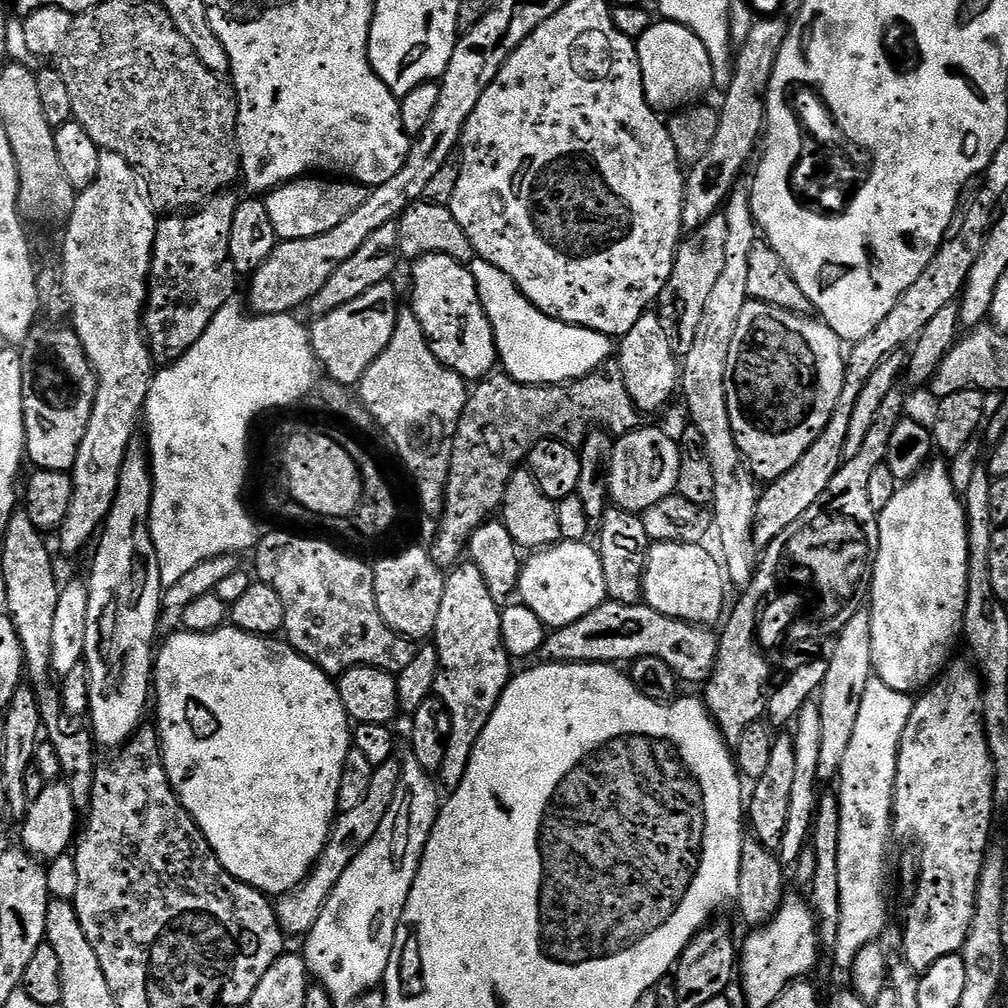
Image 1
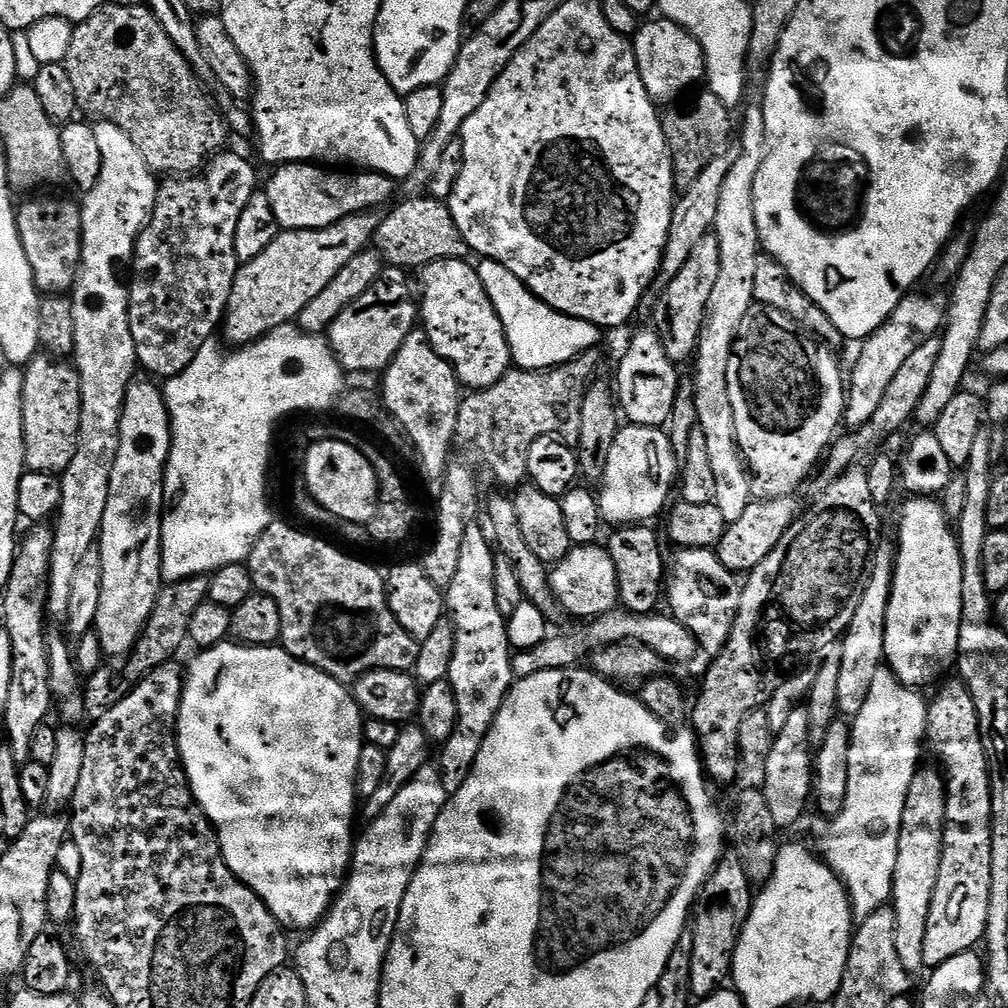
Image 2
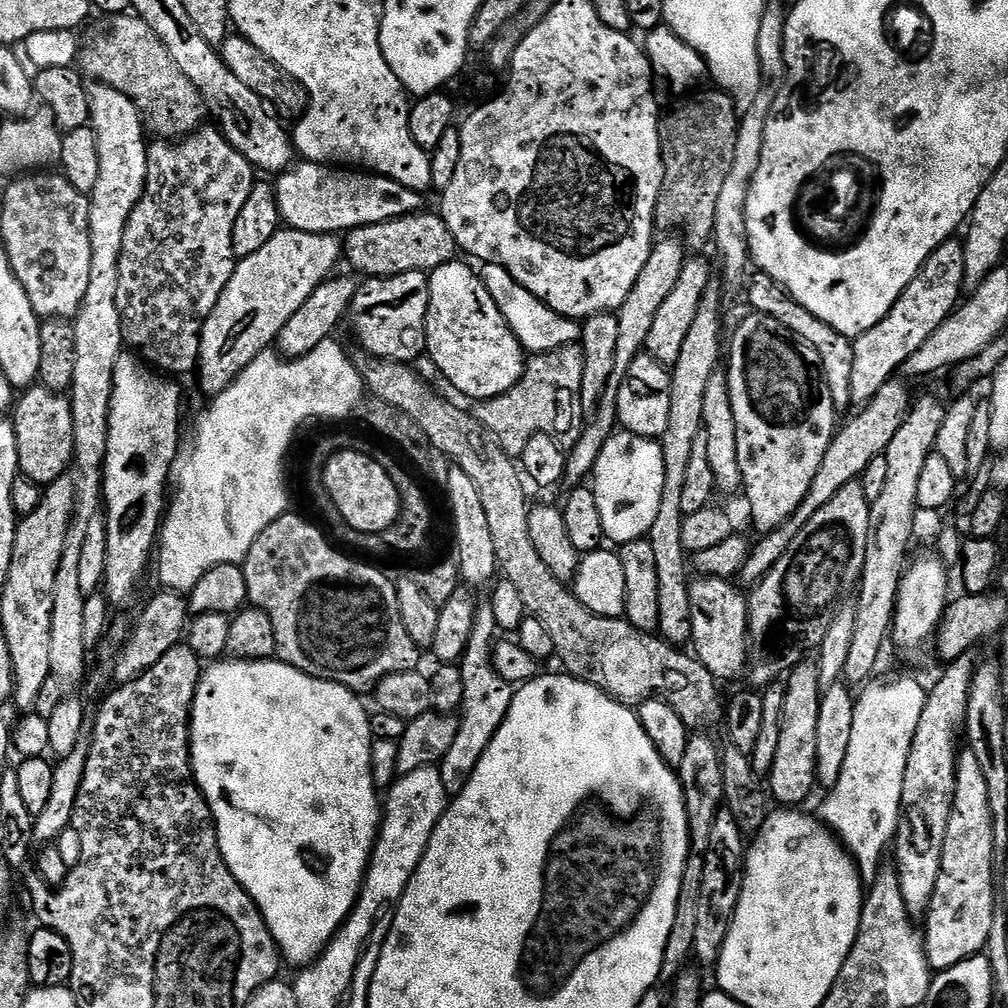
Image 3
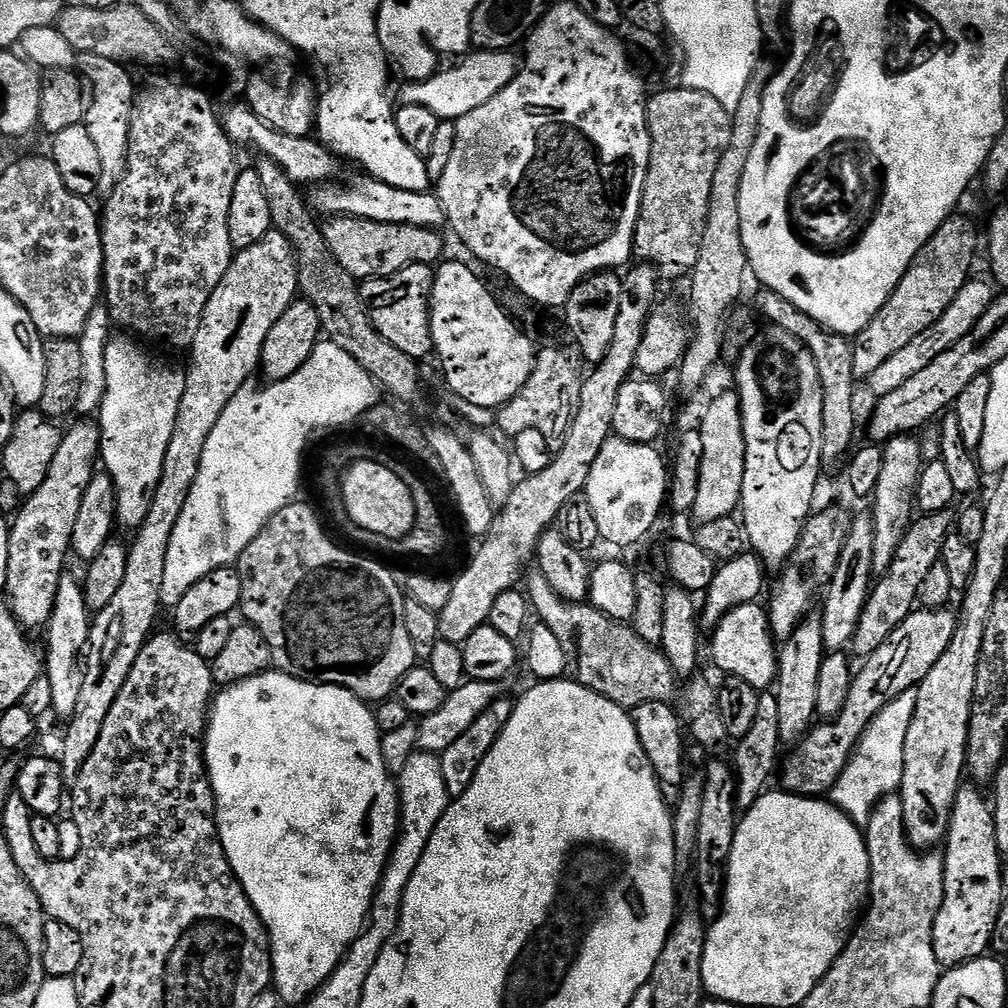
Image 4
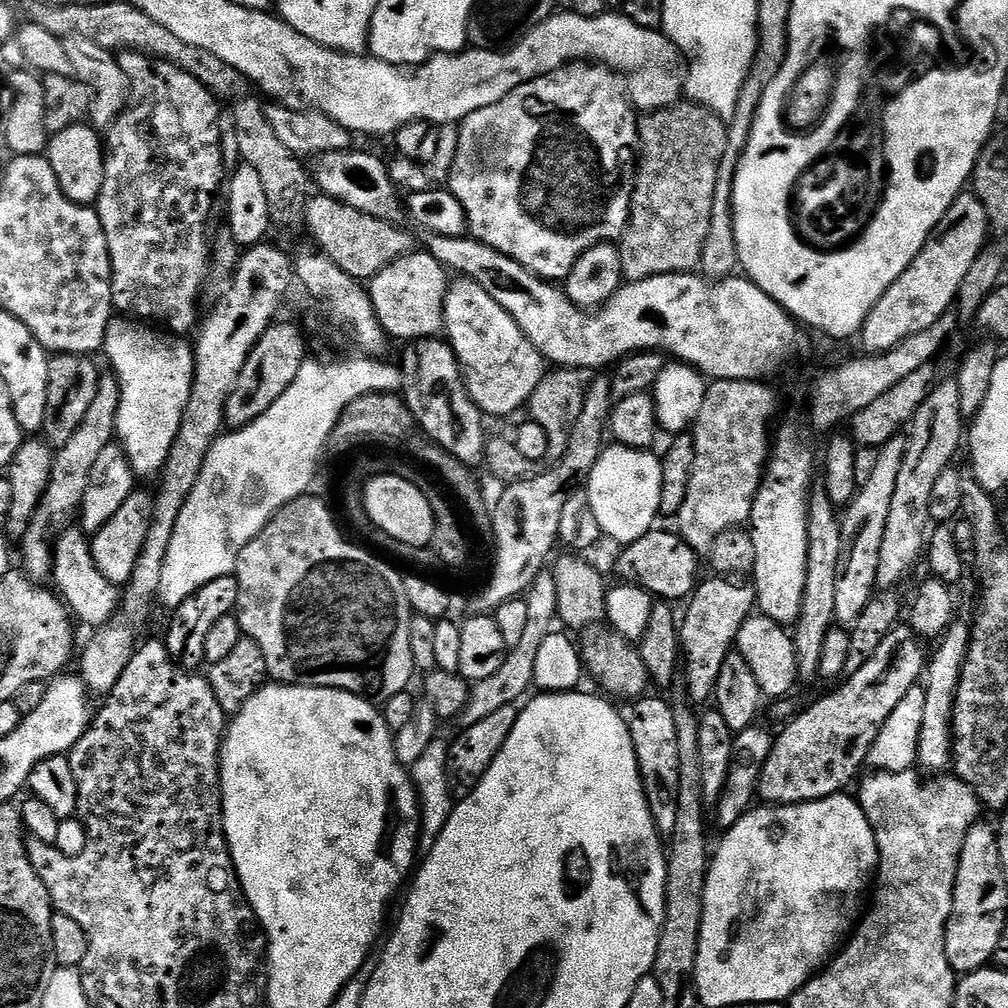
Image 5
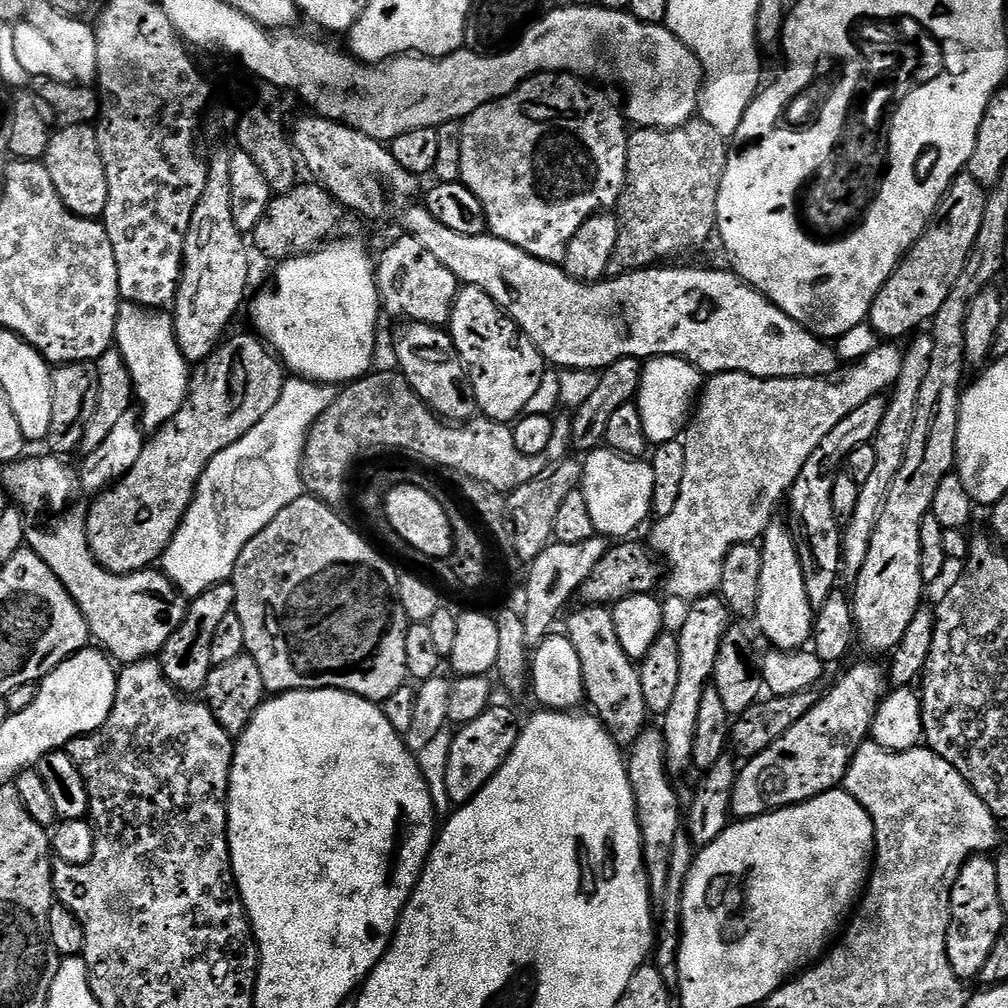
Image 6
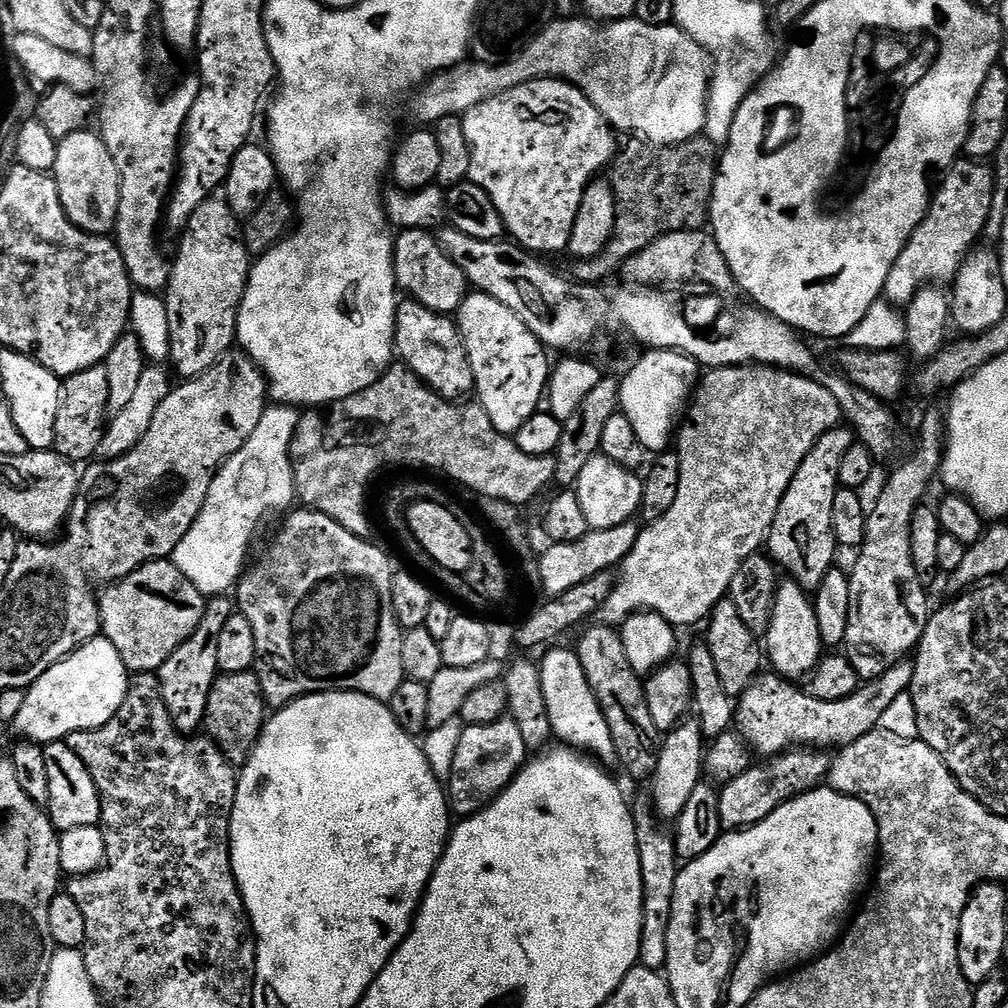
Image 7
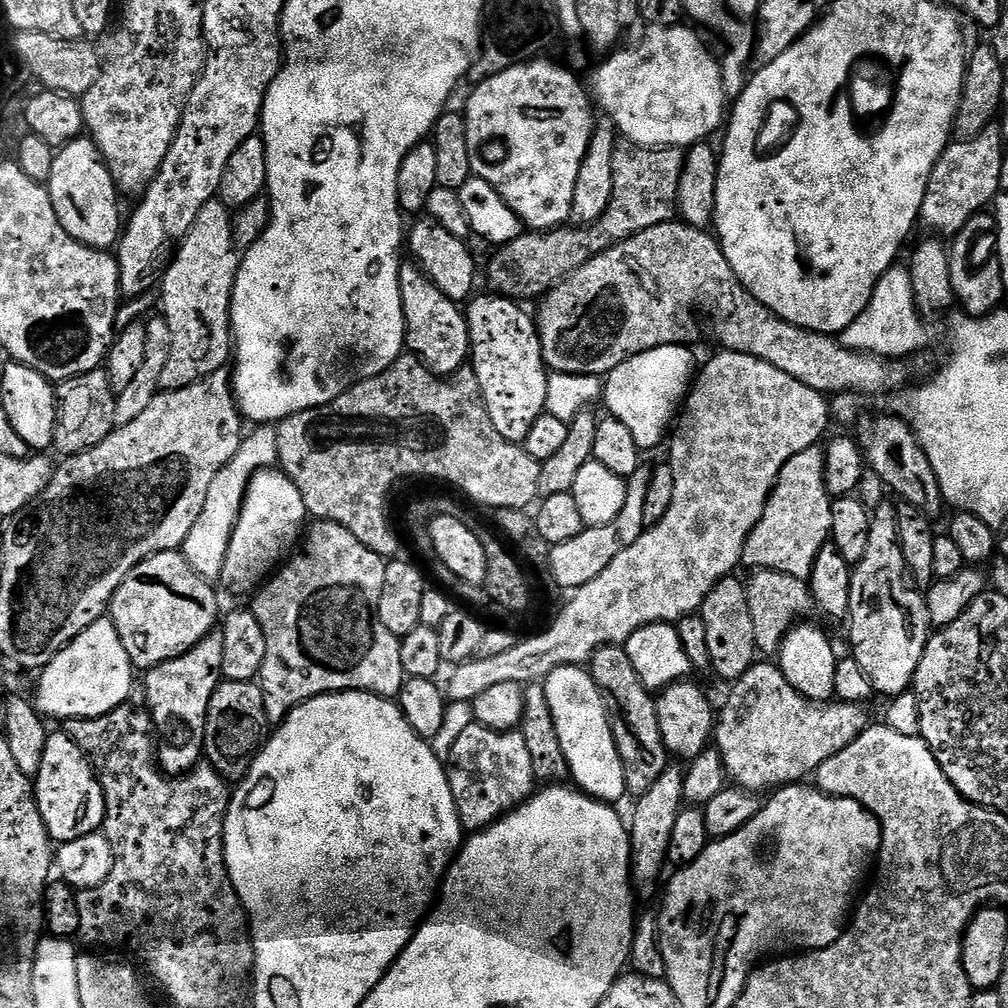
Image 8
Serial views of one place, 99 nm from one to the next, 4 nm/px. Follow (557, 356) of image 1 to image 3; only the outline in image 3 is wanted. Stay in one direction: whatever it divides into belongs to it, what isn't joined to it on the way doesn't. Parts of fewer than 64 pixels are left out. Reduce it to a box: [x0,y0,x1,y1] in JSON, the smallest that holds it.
[479,264,581,353]

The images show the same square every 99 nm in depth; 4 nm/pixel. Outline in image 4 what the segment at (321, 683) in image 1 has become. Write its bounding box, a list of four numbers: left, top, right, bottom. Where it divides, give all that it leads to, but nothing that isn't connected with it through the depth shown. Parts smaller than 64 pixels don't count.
[204,670,400,1006]

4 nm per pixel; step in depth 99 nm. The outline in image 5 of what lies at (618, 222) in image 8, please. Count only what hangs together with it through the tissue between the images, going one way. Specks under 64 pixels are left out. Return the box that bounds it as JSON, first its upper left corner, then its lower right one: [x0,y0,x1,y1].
[618,102,728,282]

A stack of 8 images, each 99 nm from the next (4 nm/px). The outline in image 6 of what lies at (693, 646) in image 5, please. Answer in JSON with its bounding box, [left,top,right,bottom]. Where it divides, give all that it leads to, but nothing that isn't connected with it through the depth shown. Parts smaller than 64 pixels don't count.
[662,594,734,774]

